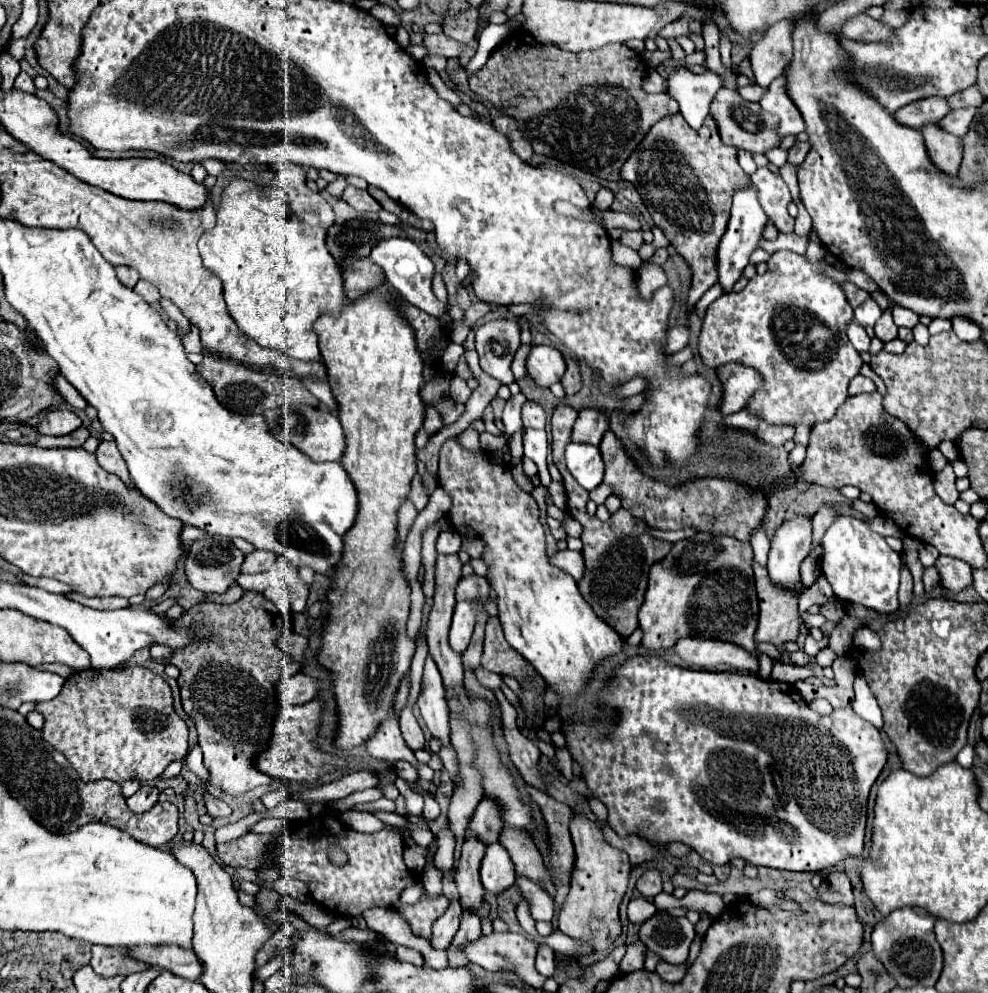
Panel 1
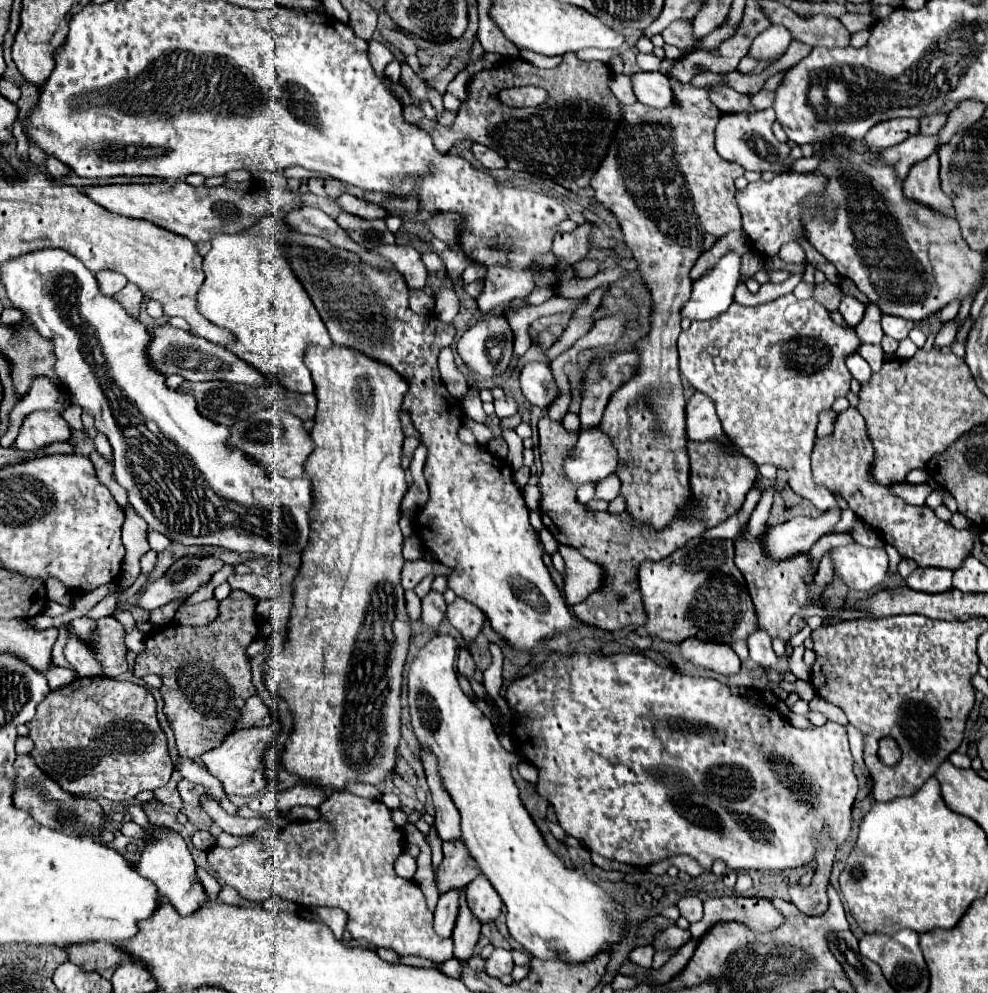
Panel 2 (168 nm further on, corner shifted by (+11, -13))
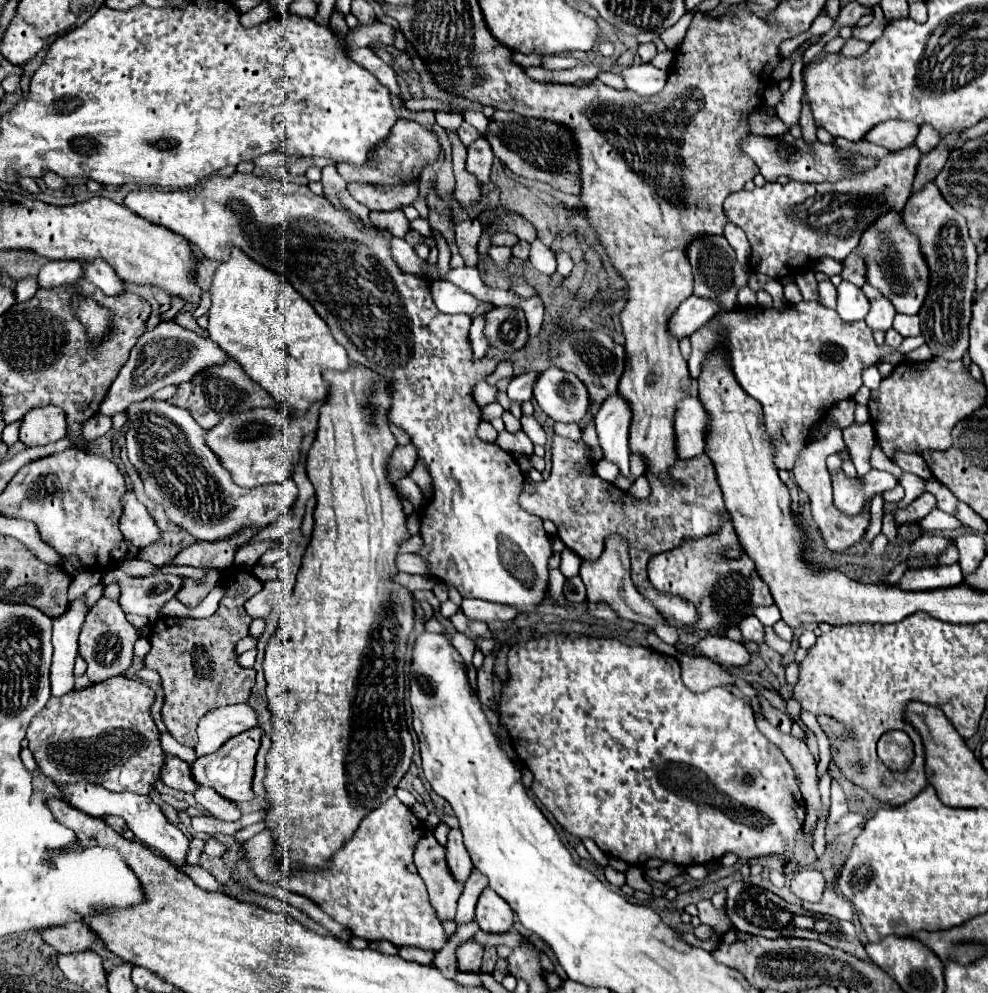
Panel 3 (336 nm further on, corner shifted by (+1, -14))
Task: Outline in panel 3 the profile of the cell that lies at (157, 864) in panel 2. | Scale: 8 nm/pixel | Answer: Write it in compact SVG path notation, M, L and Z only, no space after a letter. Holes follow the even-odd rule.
M72 784L72 786L60 786L62 792L66 794L68 802L74 804L78 810L90 814L90 816L110 816L110 814L116 814L116 816L122 816L128 824L128 828L136 834L136 838L140 838L146 846L154 848L154 850L160 850L162 856L166 860L170 860L176 868L184 868L188 862L186 862L186 856L188 856L188 838L182 834L180 828L176 828L174 824L170 824L164 814L160 812L160 808L150 800L150 796L142 796L142 794L134 794L134 792L110 792L102 786L96 786L96 784Z

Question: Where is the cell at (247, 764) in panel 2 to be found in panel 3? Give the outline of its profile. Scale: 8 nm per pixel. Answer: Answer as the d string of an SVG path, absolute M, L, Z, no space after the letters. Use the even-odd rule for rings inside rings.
M258 726L258 728L252 728L252 730L246 730L234 738L230 738L226 744L222 744L222 748L218 748L216 752L208 754L208 756L202 756L196 760L196 764L192 766L192 774L194 774L194 780L200 784L200 786L210 786L214 788L220 796L232 800L232 802L246 802L246 800L252 800L254 798L254 792L252 792L252 780L254 780L254 758L256 758L256 752L260 748L260 738L262 738L264 730Z

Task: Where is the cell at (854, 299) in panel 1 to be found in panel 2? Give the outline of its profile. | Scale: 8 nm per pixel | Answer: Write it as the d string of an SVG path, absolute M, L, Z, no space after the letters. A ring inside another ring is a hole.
M826 281L822 285L816 285L814 287L814 293L812 293L812 299L816 299L818 303L822 303L828 311L836 311L838 305L840 305L840 287Z

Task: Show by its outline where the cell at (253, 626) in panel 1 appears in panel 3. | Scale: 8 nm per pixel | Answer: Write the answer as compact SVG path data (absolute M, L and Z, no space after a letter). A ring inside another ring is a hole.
M230 566L222 574L222 586L226 588L224 598L220 600L218 610L210 618L194 620L194 618L174 618L174 620L158 620L150 632L150 652L144 658L146 668L152 668L162 678L164 688L164 708L162 718L170 734L184 746L194 748L198 744L196 726L208 712L228 706L240 704L250 698L250 690L254 686L256 670L244 668L238 664L236 642L248 636L248 628L252 616L246 614L244 602L260 592L262 582L252 576L248 568Z

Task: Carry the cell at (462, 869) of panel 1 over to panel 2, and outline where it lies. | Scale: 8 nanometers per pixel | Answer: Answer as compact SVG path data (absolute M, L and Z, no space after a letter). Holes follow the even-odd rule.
M462 893L460 897L460 915L452 933L454 941L454 959L458 961L468 961L474 953L474 947L480 937L480 923L472 917L472 911L466 905L466 897Z

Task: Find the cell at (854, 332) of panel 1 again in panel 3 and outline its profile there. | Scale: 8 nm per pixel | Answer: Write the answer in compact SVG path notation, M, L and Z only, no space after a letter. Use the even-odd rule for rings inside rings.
M868 366L864 372L862 372L862 380L864 380L864 386L868 388L878 388L882 376L878 372L878 366Z

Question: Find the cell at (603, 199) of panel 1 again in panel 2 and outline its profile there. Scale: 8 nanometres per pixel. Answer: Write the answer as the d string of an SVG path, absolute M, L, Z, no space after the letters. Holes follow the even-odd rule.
M586 221L584 225L576 227L569 235L567 233L554 235L552 251L560 263L574 265L588 255L588 233L590 233L590 229L592 229L592 223Z

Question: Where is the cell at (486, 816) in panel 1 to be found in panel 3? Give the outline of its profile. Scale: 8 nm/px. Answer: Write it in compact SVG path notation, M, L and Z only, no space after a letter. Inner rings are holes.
M432 832L422 836L416 844L414 864L418 868L420 878L428 888L430 902L438 912L440 920L454 918L456 900L462 894L464 882L456 880L446 864L446 848L438 844Z

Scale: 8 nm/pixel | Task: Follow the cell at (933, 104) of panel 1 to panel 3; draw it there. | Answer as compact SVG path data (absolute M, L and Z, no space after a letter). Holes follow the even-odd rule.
M886 120L878 126L874 126L864 138L868 142L874 142L878 146L884 146L886 150L902 150L914 144L916 136L920 132L920 126L914 122L904 122L904 120Z

